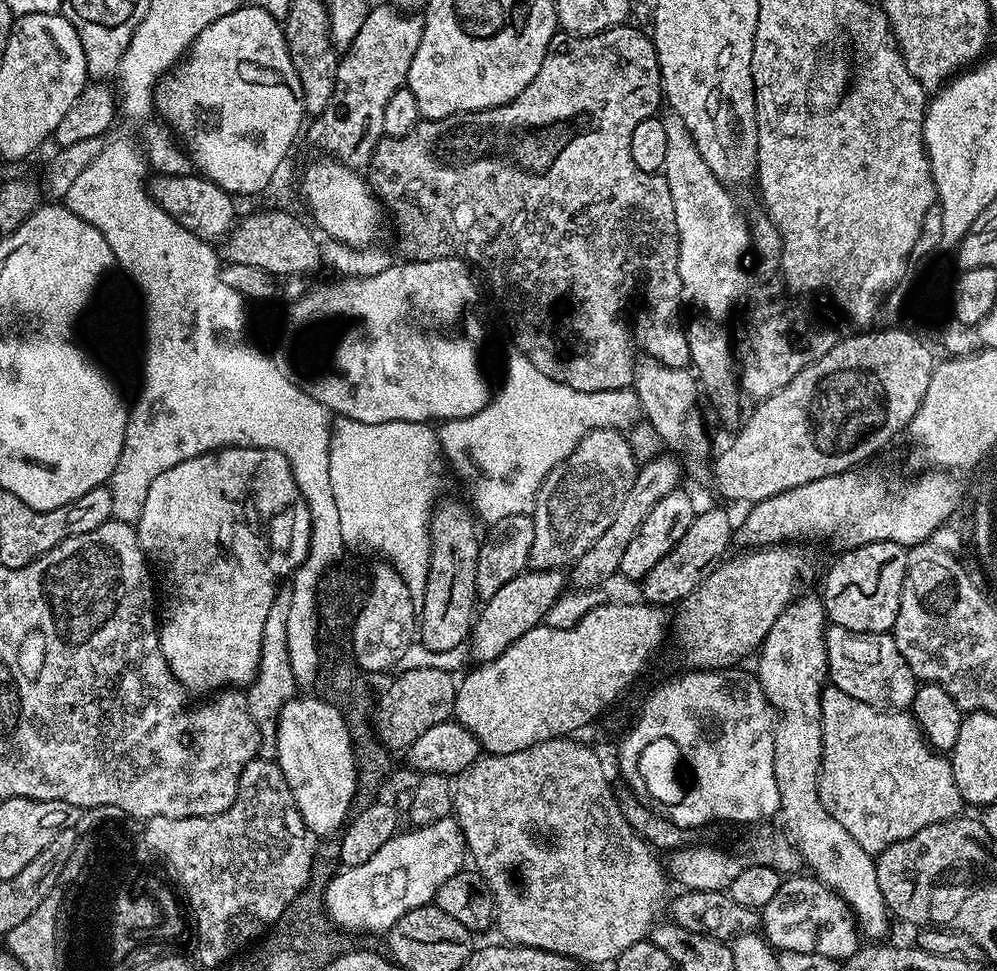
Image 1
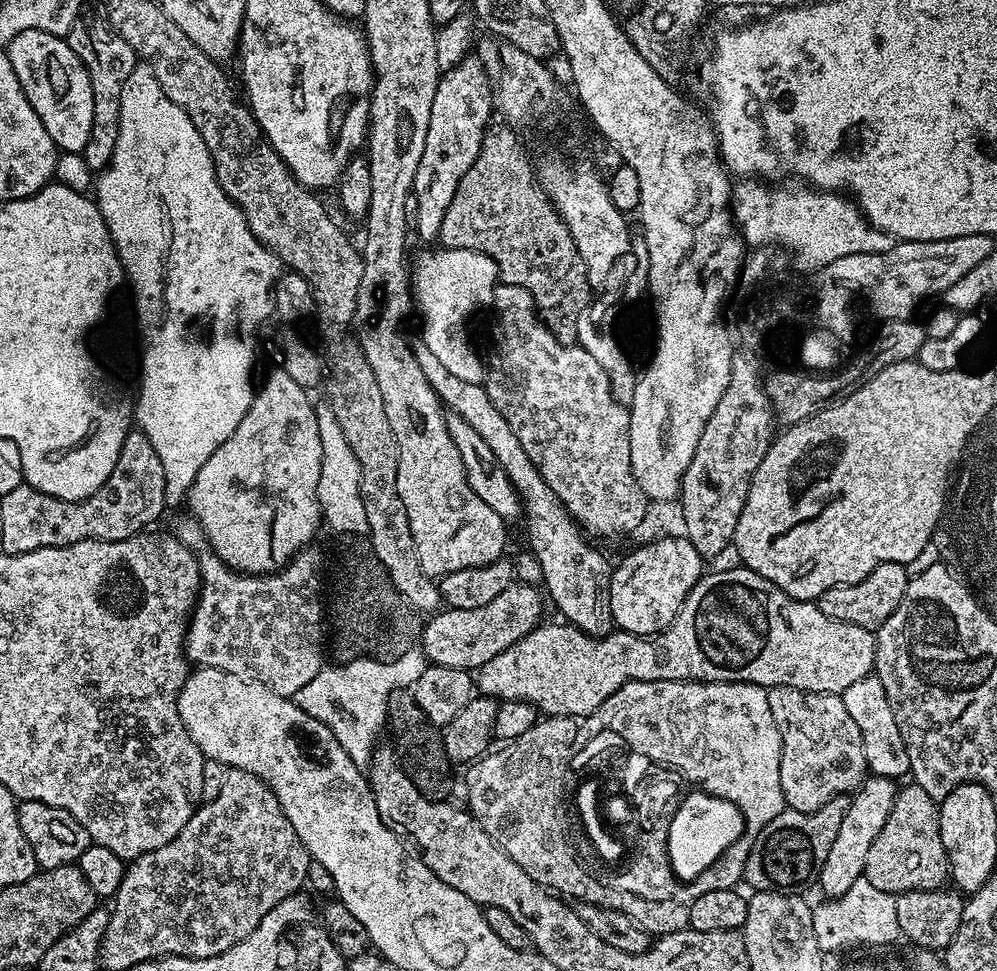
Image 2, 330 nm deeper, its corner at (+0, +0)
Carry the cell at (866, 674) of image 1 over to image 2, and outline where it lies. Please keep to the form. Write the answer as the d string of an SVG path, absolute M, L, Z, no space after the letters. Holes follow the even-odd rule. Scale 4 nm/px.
M875 674L858 678L858 682L846 686L842 699L850 718L854 718L862 734L862 750L866 750L868 772L873 776L907 777L910 772L910 758L904 749L898 722L894 722L894 710L890 710L890 698L886 698L886 690L880 679Z

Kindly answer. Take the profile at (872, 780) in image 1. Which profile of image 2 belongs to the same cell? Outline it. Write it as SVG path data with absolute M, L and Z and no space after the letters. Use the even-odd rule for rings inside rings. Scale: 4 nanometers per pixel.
M790 686L773 688L769 691L768 697L774 714L774 722L782 738L780 773L782 774L785 805L798 810L799 813L813 813L830 798L848 796L856 792L865 780L868 763L866 762L866 750L862 750L862 734L854 718L850 718L843 699L836 694L803 692L794 690Z

